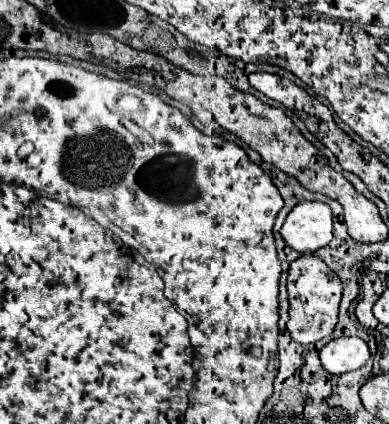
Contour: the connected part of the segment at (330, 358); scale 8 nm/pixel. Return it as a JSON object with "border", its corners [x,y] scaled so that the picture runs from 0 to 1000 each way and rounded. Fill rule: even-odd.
{"border":[[[859,797],[823,825],[828,863],[848,882],[884,882],[931,868],[951,844],[946,811],[931,797]]]}

